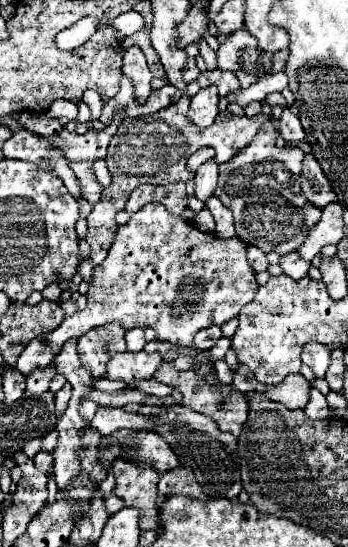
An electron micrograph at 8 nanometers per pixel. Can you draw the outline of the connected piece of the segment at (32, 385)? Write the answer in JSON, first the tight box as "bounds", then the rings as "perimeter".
{"bounds":[25,363,57,397],"perimeter":[[[49,363],[45,369],[35,369],[33,373],[29,373],[25,379],[27,379],[27,389],[25,389],[25,395],[29,397],[37,397],[41,393],[45,393],[49,389],[49,383],[53,379],[57,371],[53,369],[53,363]]]}

